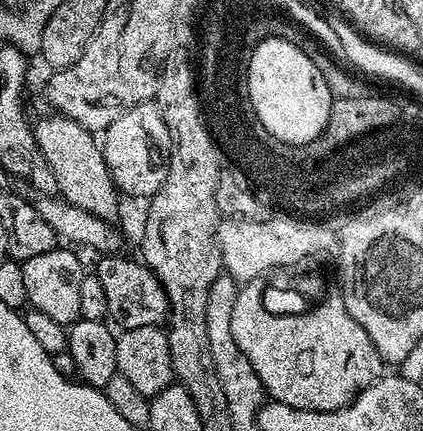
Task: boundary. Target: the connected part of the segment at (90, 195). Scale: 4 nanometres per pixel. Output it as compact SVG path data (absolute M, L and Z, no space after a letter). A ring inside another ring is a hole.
M49 112L46 118L39 119L37 123L34 121L31 129L36 149L41 149L45 157L44 165L54 173L58 182L57 194L66 202L75 204L75 208L83 208L83 212L91 212L91 216L99 216L104 222L112 223L117 214L119 191L113 183L94 131L56 112Z

